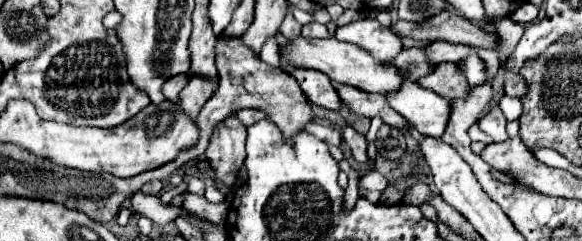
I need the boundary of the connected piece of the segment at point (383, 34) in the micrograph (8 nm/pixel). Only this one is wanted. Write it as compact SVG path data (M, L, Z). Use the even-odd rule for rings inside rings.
M361 19L345 27L337 27L335 39L355 43L379 57L381 61L395 59L401 51L401 37L395 35L389 27L383 27L377 19Z

